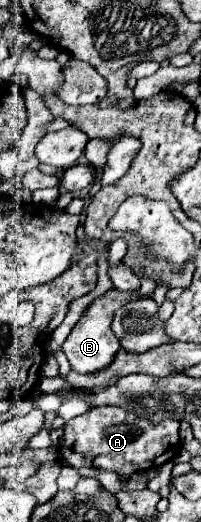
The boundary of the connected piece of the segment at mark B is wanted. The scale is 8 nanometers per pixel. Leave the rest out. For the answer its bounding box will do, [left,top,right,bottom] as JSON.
[63,288,145,374]

